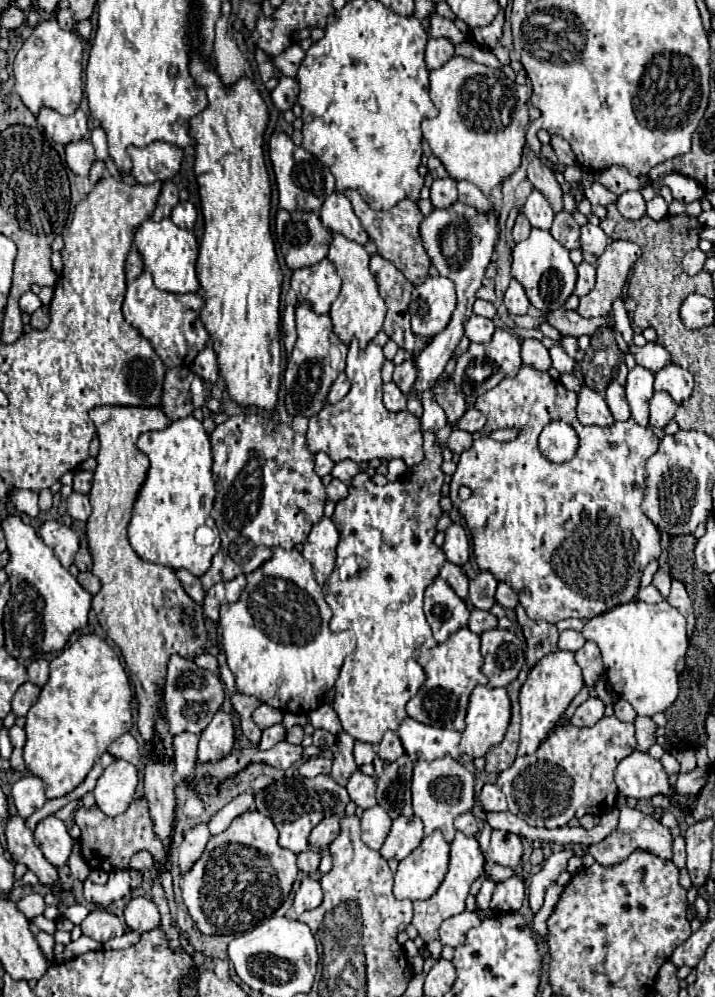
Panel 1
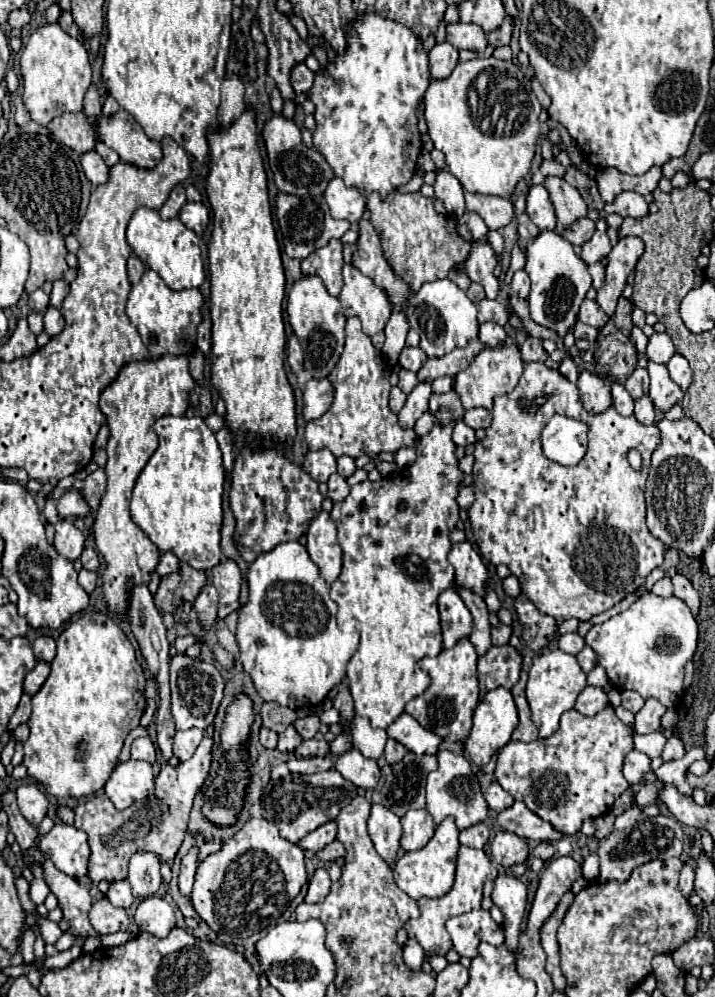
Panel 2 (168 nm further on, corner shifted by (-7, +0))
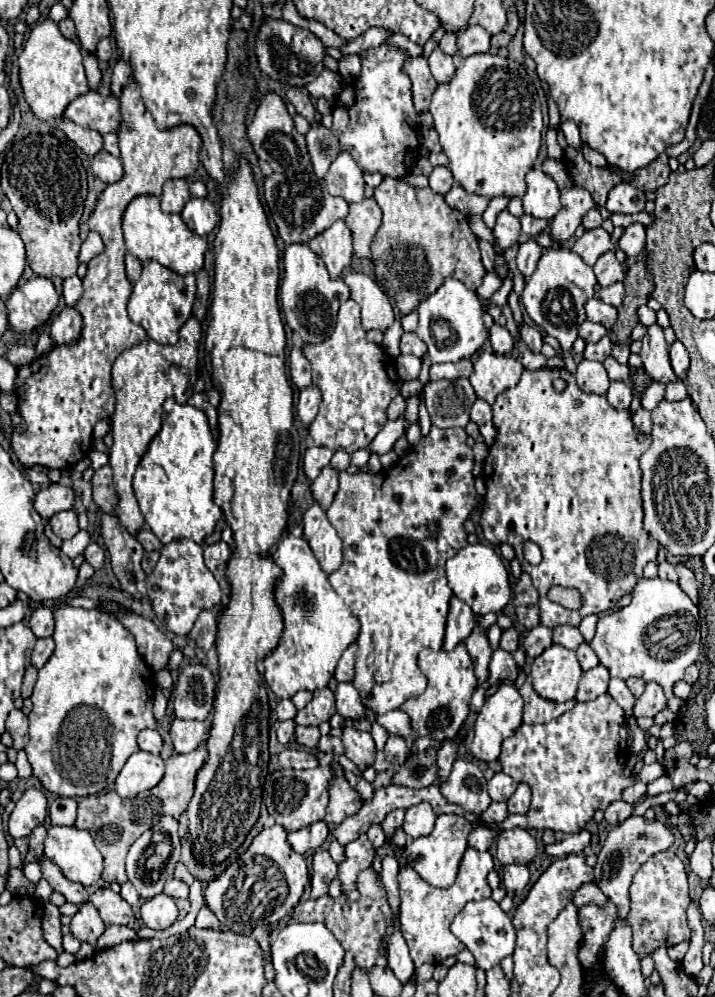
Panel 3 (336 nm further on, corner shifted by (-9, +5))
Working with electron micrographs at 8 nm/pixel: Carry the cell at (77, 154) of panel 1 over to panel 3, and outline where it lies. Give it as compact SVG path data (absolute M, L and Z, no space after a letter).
M100 151L92 157L92 163L90 163L90 169L94 173L94 177L102 179L104 183L116 183L118 179L122 179L124 175L124 169L122 169L122 163L118 157L112 157L110 153L106 151Z

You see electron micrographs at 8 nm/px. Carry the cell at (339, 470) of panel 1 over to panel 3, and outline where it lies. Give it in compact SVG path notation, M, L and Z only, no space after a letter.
M338 449L338 451L334 453L330 465L332 465L336 471L344 471L344 469L348 469L348 465L350 465L350 455L348 455L344 449Z

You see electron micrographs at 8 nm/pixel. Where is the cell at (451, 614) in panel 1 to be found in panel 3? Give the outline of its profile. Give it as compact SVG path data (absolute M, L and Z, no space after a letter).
M452 595L448 621L446 621L444 649L452 651L458 643L464 643L464 639L468 639L468 635L472 633L474 625L476 625L474 611L464 601L460 601L456 595Z

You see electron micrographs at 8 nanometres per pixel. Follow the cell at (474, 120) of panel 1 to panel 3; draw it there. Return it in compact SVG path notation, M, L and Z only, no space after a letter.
M490 53L466 57L456 69L456 75L448 83L440 83L436 87L430 103L430 113L434 117L434 129L440 135L442 151L450 159L450 171L468 193L484 195L488 199L498 195L522 197L526 193L524 177L532 169L540 151L542 111L536 87L526 75L522 63Z

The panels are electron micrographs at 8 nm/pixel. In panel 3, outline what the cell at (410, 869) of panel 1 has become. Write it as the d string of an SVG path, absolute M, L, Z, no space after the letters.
M440 815L436 819L436 827L430 835L414 839L404 847L406 867L414 869L432 887L442 887L442 889L450 887L456 879L460 859L466 851L466 837L470 831L472 831L472 823L466 817L462 817L462 815Z

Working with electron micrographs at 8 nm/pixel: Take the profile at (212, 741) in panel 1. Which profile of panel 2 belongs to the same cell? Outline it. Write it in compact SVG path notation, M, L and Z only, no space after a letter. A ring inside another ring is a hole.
M212 728L204 732L204 740L200 742L200 746L196 748L190 760L180 762L178 766L170 766L170 764L162 766L156 778L156 790L146 800L138 800L126 810L114 808L110 798L104 796L102 792L80 802L74 810L76 812L74 826L88 834L88 844L92 850L88 878L96 884L100 880L108 880L108 882L126 880L128 860L138 848L146 848L154 852L156 856L160 856L162 862L174 858L186 836L192 800L200 792L210 772L210 762L212 762ZM158 812L160 812L160 822L158 822Z

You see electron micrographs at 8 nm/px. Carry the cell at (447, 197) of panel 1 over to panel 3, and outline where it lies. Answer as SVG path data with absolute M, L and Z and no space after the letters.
M434 167L432 175L430 175L430 189L432 191L436 191L440 195L446 195L450 191L452 183L454 183L454 179L452 179L450 169L446 169L446 167Z

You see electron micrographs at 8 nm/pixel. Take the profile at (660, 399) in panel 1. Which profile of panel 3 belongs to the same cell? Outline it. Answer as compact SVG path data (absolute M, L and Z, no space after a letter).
M650 325L648 333L642 339L642 353L640 353L642 361L644 361L644 369L646 373L658 381L658 383L674 383L678 381L676 373L672 371L670 359L668 359L668 345L664 341L664 331L658 325Z

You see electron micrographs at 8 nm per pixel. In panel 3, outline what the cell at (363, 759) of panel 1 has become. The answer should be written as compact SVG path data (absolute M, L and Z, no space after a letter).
M340 683L334 695L336 695L336 713L340 717L354 721L366 719L366 707L362 705L360 695L352 683Z

